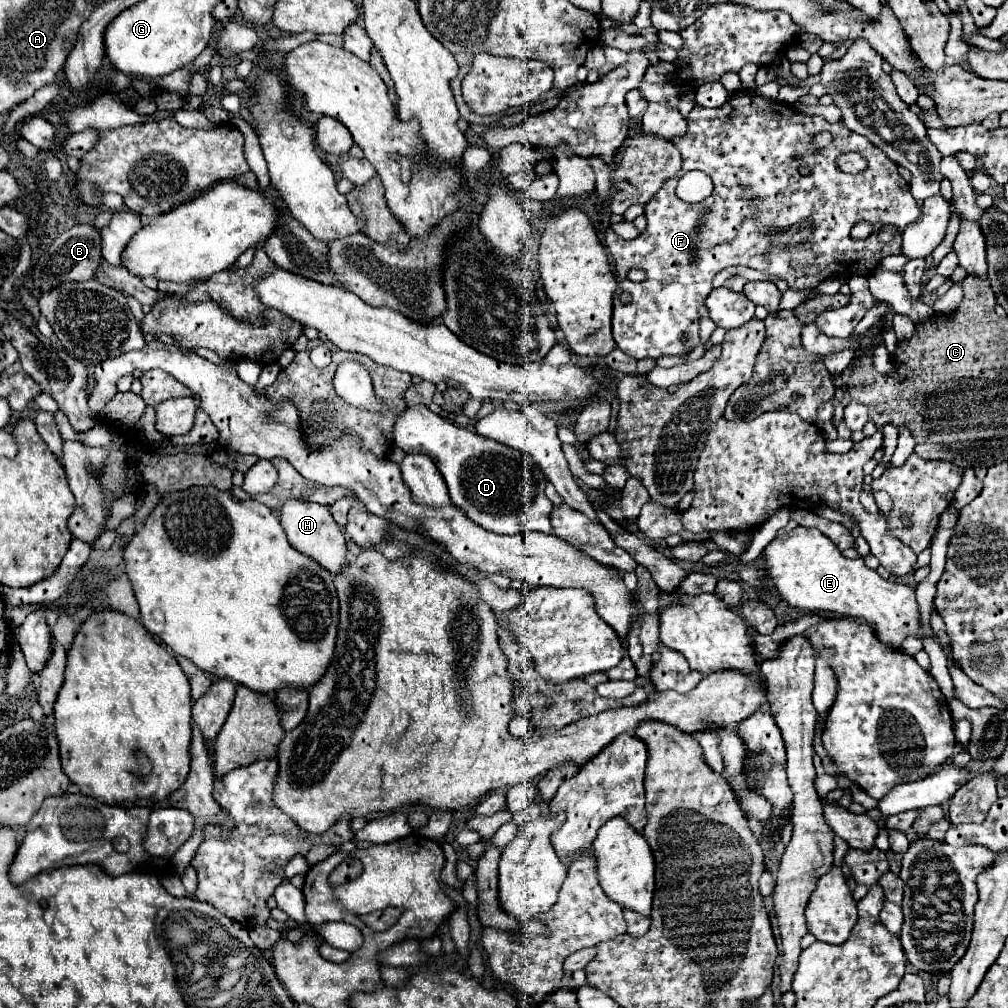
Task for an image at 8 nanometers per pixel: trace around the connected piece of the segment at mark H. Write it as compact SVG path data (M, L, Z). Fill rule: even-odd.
M289 499L289 501L283 503L283 509L279 511L279 521L281 521L281 525L287 533L289 543L297 551L301 551L301 553L309 555L311 559L315 559L319 565L323 565L333 575L343 569L343 565L347 563L345 535L343 535L343 529L335 523L335 519L331 517L331 513L325 505Z

